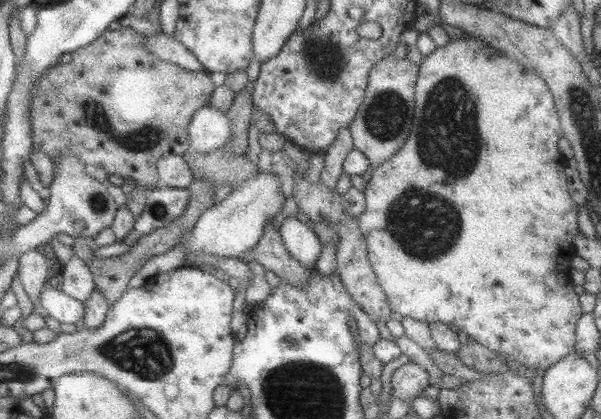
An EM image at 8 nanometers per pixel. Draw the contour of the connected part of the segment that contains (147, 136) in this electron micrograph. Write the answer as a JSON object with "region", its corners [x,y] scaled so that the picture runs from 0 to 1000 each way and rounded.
{"region":[[[200,64],[196,72],[176,69],[170,81],[163,84],[150,105],[133,110],[116,126],[116,146],[113,150],[95,150],[83,162],[77,162],[75,172],[65,181],[58,193],[58,210],[50,220],[50,263],[47,263],[47,279],[50,279],[50,310],[53,317],[55,353],[72,363],[80,377],[90,384],[90,377],[103,372],[103,368],[116,368],[143,391],[148,403],[171,401],[178,418],[195,415],[203,425],[220,425],[231,442],[256,449],[265,442],[261,425],[261,401],[258,391],[261,382],[276,365],[290,365],[304,370],[313,360],[316,348],[313,334],[313,303],[316,282],[326,263],[348,248],[353,220],[358,215],[348,177],[338,167],[309,167],[296,155],[275,146],[260,131],[240,117],[236,103],[236,84],[226,79],[220,67]]]}

